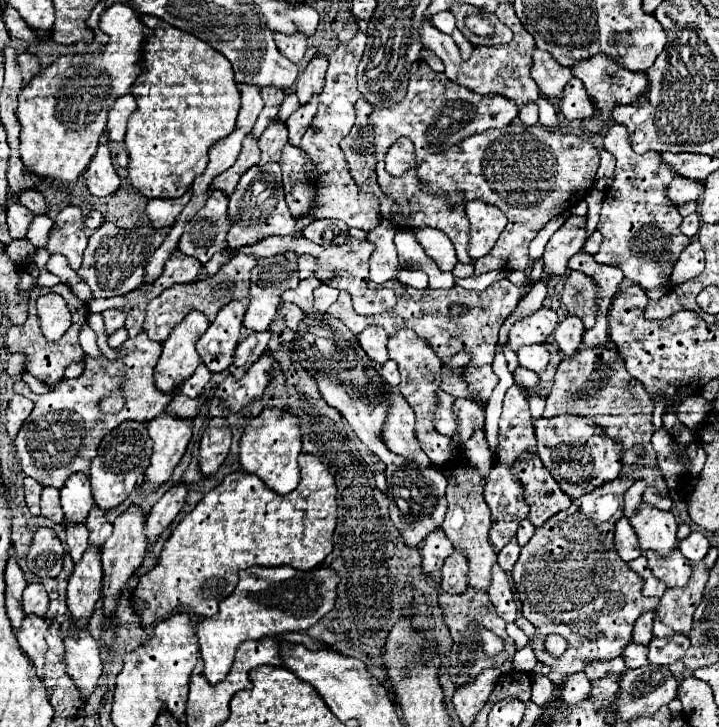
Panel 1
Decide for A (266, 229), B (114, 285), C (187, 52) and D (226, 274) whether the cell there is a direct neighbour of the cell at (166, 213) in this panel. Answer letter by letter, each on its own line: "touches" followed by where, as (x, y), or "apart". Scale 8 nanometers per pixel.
A: apart
B: touches (157, 229)
C: touches (169, 198)
D: apart

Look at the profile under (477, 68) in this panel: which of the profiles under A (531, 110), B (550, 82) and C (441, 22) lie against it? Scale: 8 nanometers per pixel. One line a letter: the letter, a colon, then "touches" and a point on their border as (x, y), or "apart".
A: touches (527, 101)
B: touches (531, 69)
C: touches (438, 28)

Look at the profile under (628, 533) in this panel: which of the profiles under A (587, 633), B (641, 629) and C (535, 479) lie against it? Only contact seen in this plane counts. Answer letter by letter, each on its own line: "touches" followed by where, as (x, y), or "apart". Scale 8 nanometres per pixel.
A: touches (614, 544)
B: apart
C: apart

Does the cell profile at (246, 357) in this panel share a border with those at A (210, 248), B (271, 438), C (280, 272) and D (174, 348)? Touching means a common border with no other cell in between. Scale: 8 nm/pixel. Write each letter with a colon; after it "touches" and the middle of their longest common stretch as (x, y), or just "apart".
A: apart
B: apart
C: touches (260, 330)
D: apart

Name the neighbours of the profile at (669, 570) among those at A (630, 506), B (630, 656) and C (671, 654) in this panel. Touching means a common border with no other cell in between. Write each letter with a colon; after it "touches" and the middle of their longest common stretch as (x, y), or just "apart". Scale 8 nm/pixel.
A: apart
B: apart
C: apart

